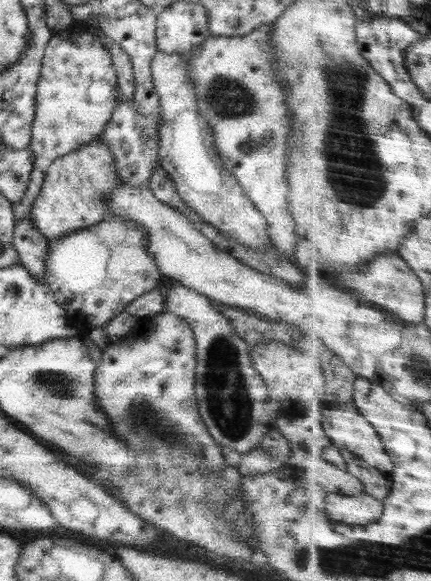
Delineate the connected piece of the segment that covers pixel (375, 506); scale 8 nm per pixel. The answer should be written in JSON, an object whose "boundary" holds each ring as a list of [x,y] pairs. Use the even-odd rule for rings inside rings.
{"boundary":[[[327,491],[326,504],[329,517],[348,525],[366,525],[379,521],[386,511],[385,501],[367,493],[358,496]]]}

